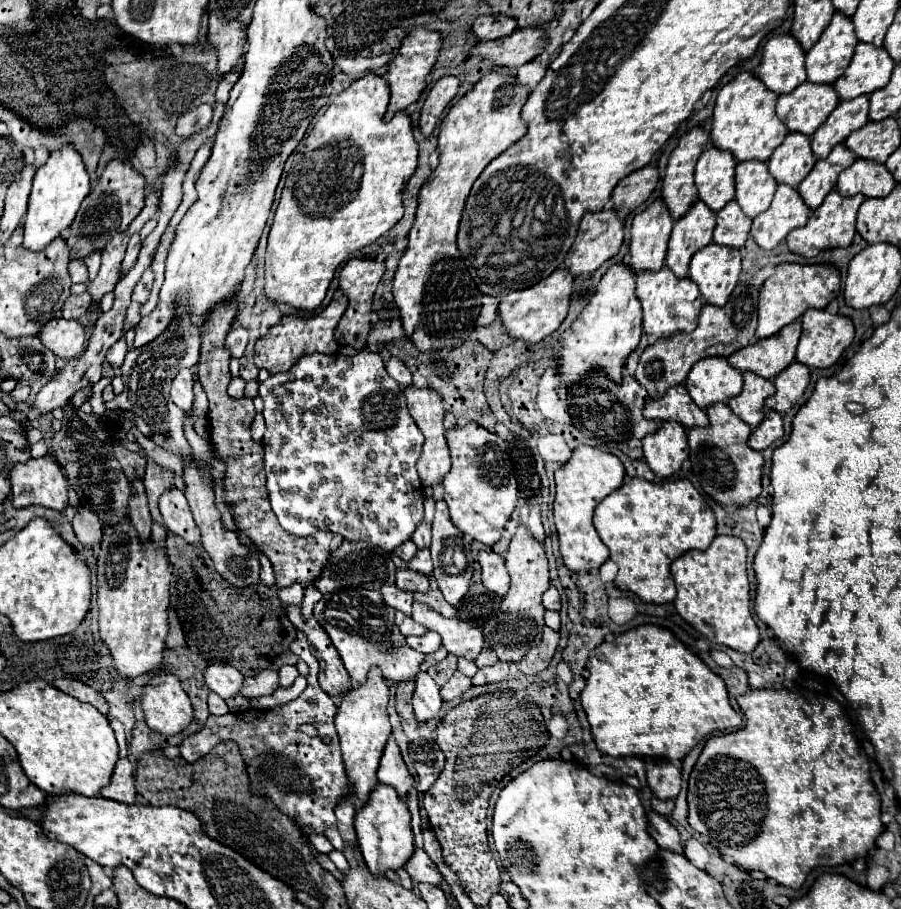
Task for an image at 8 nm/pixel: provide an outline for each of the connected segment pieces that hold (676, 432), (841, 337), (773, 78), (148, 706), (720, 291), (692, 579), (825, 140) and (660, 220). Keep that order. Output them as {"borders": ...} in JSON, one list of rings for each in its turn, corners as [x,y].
{"borders":[[[[661,423],[657,433],[643,439],[643,453],[649,469],[659,479],[671,477],[689,457],[685,427],[677,423]]],[[[825,309],[805,311],[801,323],[803,333],[795,351],[795,361],[807,367],[831,367],[851,345],[855,335],[851,319],[831,315]]],[[[793,35],[771,37],[763,47],[763,59],[759,67],[759,79],[765,87],[777,95],[791,93],[799,83],[807,79],[805,51],[793,39]]],[[[155,675],[141,691],[141,707],[149,729],[163,735],[175,735],[193,721],[193,707],[189,695],[181,689],[181,683],[175,675]]],[[[707,245],[691,259],[689,279],[693,279],[705,299],[705,303],[723,307],[739,283],[741,257],[739,249]]],[[[731,535],[715,537],[709,549],[689,551],[671,565],[677,585],[677,613],[693,625],[703,637],[725,645],[739,653],[751,653],[759,643],[759,629],[749,611],[749,579],[747,579],[747,547]]],[[[861,95],[853,101],[841,101],[829,115],[829,119],[811,137],[811,149],[815,157],[825,159],[835,145],[843,143],[853,131],[861,129],[869,121],[867,111],[869,111],[867,95]]],[[[657,199],[647,211],[633,219],[629,267],[635,273],[659,271],[665,265],[671,227],[671,215],[661,199]]]]}

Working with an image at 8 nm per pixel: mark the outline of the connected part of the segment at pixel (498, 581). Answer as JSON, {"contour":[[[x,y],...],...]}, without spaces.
{"contour":[[[479,551],[479,563],[483,569],[483,585],[497,595],[505,595],[509,591],[509,573],[505,569],[505,559],[497,553]]]}

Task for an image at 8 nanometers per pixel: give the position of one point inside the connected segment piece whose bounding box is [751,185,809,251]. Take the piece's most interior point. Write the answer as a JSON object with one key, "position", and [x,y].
{"position":[787,212]}

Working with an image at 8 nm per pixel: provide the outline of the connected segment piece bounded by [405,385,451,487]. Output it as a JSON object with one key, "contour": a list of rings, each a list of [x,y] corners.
{"contour":[[[415,385],[405,387],[405,397],[407,397],[407,405],[409,405],[411,417],[415,419],[417,427],[425,435],[425,447],[423,447],[423,453],[421,453],[421,457],[417,461],[417,471],[419,471],[419,477],[421,477],[423,485],[425,487],[433,487],[451,469],[451,457],[449,457],[449,447],[447,447],[445,427],[443,427],[443,417],[445,417],[445,409],[441,405],[443,397],[435,389],[431,389],[431,387],[417,389]]]}

